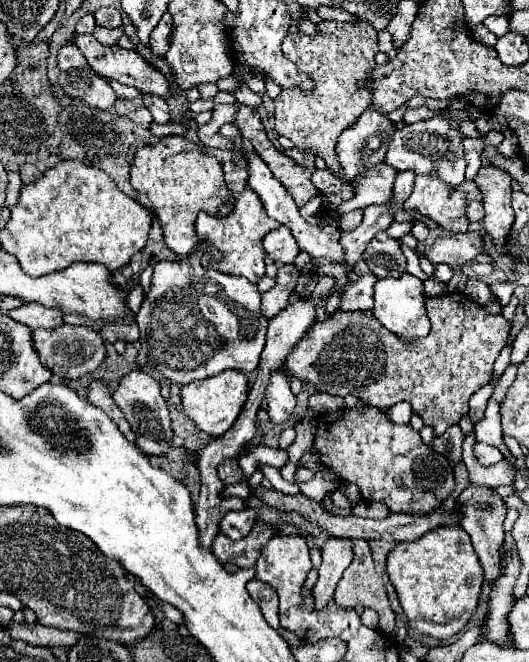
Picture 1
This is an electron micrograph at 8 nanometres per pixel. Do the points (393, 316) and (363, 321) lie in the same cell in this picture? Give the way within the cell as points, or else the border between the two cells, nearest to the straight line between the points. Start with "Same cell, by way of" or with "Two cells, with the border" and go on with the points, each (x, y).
Two cells, with the border (372, 311), (375, 318), (389, 332), (396, 334), (401, 340), (414, 343), (415, 340), (425, 338), (431, 331), (431, 321), (426, 309), (428, 298)

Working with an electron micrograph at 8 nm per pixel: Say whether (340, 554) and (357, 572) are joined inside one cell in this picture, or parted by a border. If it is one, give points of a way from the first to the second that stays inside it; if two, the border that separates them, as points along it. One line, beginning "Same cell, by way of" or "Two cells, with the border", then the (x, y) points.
Two cells, with the border (332, 601), (339, 580), (353, 561), (353, 547), (348, 538)

